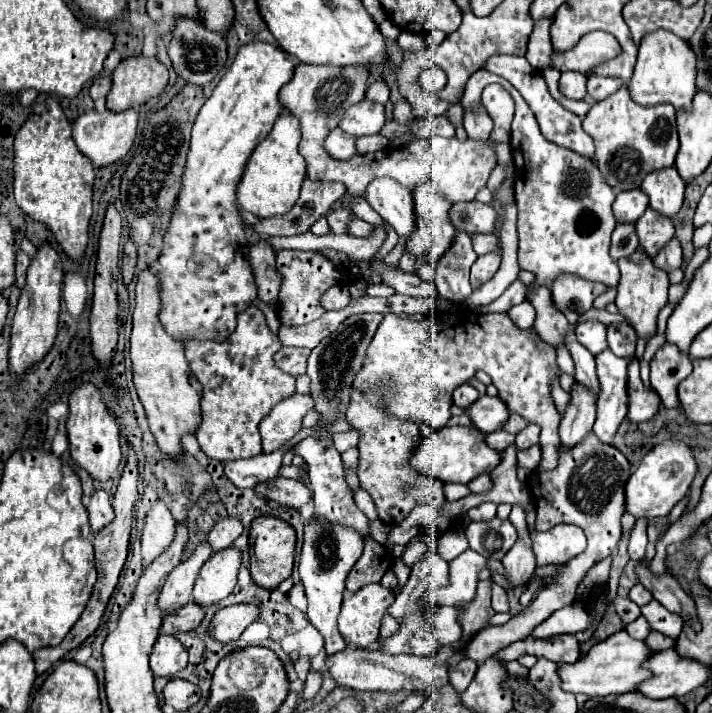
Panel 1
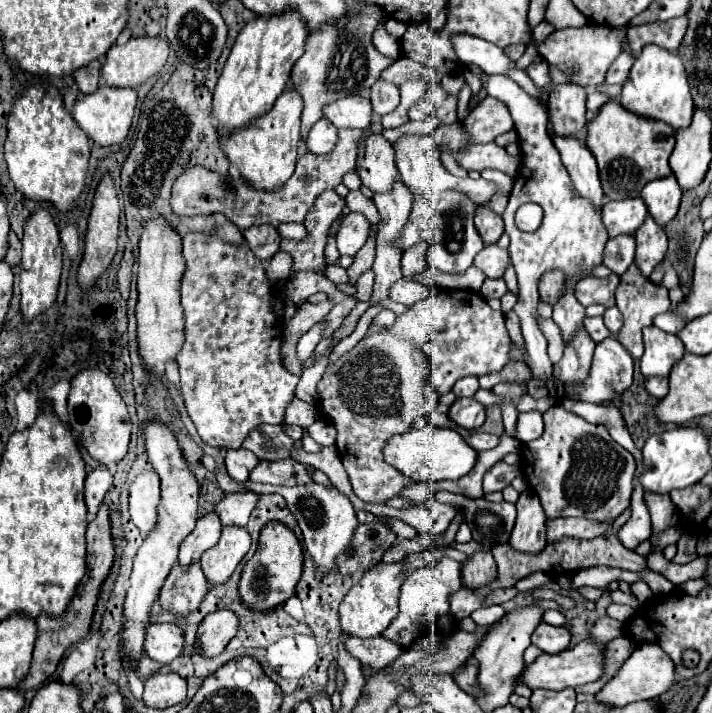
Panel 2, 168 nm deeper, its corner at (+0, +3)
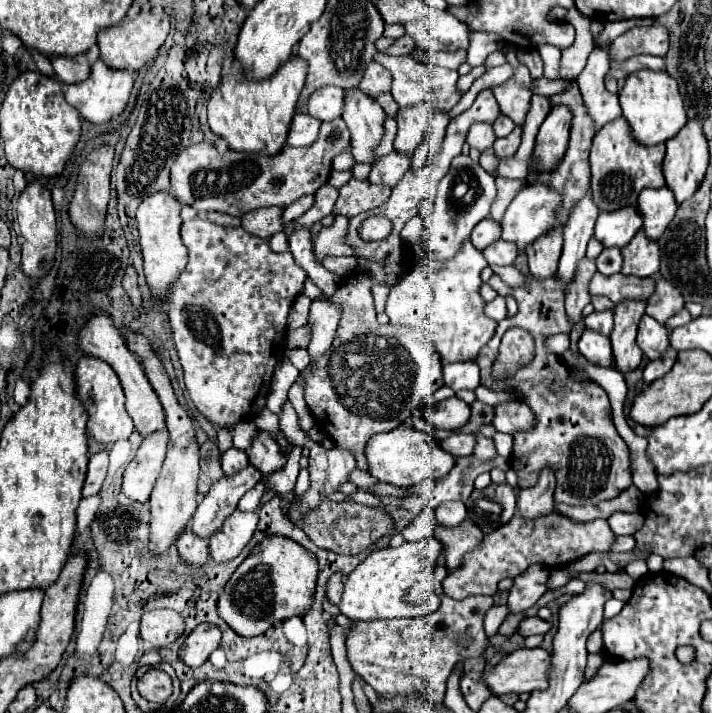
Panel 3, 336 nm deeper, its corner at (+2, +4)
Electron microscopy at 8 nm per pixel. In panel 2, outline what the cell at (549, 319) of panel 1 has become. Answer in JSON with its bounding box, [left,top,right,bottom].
[538,271,564,305]

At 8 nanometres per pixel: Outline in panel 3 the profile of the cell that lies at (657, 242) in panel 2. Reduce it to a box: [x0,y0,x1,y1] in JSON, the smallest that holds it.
[622,230,660,278]

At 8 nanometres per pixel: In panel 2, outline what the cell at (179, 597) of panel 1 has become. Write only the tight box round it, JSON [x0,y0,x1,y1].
[178,513,222,567]

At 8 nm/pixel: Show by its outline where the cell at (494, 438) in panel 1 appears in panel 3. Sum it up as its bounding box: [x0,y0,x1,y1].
[440,434,476,458]

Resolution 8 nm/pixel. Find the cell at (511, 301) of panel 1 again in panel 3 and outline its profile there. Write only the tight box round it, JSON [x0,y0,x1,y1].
[484,296,506,322]

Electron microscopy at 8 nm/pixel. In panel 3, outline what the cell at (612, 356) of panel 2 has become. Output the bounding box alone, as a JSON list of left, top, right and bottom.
[578,328,614,368]

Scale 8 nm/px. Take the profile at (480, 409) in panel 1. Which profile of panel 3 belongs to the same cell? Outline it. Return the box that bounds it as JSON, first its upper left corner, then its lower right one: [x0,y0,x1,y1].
[424,396,470,430]

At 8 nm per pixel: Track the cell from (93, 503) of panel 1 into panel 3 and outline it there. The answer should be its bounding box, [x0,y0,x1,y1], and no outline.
[82,450,108,496]

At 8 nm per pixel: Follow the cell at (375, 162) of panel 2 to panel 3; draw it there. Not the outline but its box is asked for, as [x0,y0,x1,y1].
[342,88,386,164]

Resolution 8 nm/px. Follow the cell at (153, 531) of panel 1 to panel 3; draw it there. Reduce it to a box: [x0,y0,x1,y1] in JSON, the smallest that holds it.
[122,432,168,502]

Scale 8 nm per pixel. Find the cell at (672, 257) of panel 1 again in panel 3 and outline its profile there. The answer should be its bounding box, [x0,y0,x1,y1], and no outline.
[646,278,684,324]

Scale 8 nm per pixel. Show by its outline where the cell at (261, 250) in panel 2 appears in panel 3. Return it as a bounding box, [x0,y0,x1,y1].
[242,206,284,240]

